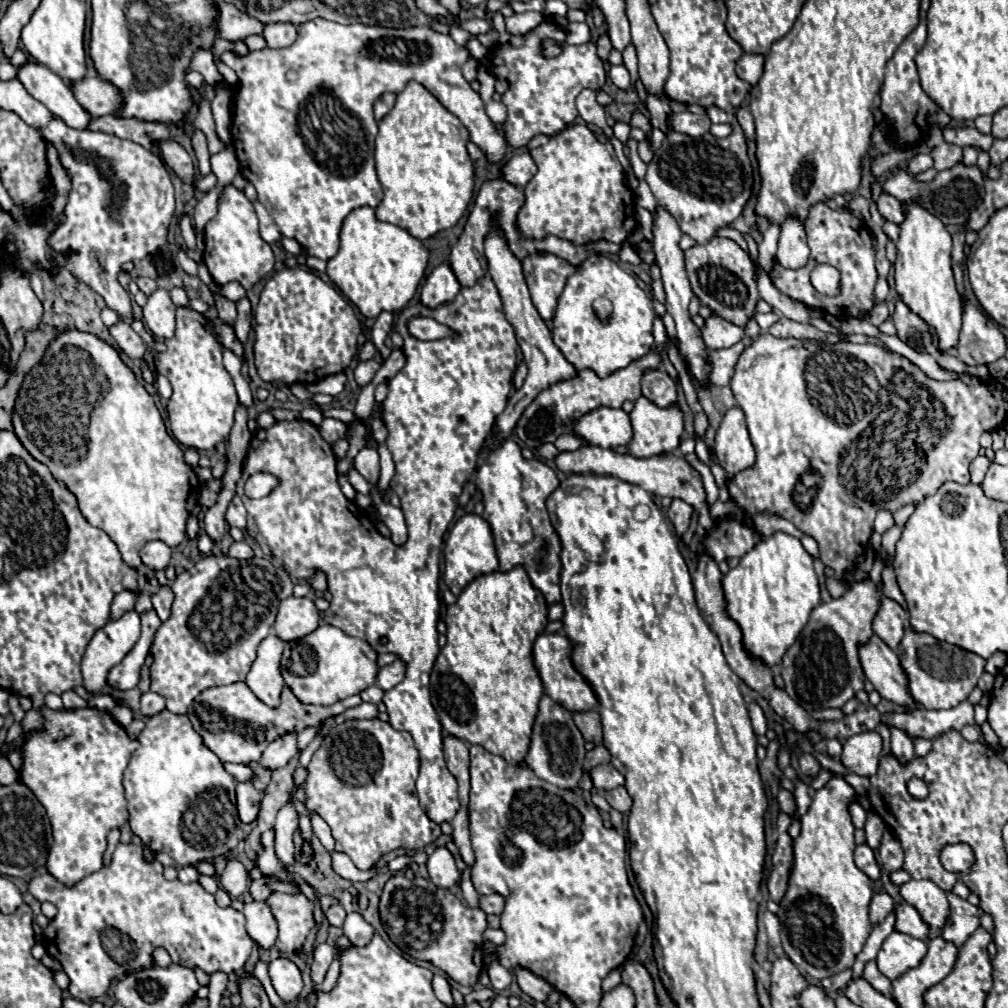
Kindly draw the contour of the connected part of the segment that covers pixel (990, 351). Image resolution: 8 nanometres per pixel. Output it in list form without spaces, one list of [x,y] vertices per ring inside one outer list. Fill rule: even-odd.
[[[966,300],[964,324],[960,330],[956,352],[966,366],[996,362],[1006,352],[1004,334],[970,300]]]

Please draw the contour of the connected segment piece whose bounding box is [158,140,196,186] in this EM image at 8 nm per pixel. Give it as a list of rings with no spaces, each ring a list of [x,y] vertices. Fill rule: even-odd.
[[[172,140],[158,142],[158,146],[160,146],[160,154],[164,156],[166,164],[174,170],[174,174],[176,174],[184,184],[194,186],[194,182],[196,182],[196,170],[194,170],[194,162],[192,162],[192,158],[188,156],[188,152],[186,152],[180,144],[176,144],[176,142],[172,142]]]

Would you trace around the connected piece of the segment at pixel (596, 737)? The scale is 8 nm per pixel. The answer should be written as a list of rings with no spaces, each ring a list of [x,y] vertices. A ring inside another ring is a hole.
[[[596,710],[576,712],[574,722],[576,722],[578,730],[582,732],[584,740],[594,742],[594,744],[602,744],[602,724],[600,724],[600,714]]]

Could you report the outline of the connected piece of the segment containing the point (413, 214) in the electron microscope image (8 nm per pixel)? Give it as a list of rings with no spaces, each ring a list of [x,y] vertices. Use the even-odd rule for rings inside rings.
[[[408,82],[406,88],[398,94],[398,100],[396,100],[394,108],[384,116],[384,120],[378,126],[380,126],[380,132],[378,132],[378,138],[376,138],[376,172],[378,172],[378,180],[384,188],[384,198],[376,206],[376,218],[382,220],[382,222],[390,222],[390,224],[396,224],[396,226],[404,228],[406,232],[410,232],[418,240],[426,240],[426,238],[434,236],[436,232],[440,232],[440,230],[452,228],[464,216],[464,212],[468,208],[468,202],[472,200],[472,194],[474,194],[474,162],[472,162],[472,158],[466,150],[466,144],[468,144],[470,138],[468,138],[468,130],[464,128],[464,124],[460,124],[460,120],[454,114],[450,114],[422,84]]]

